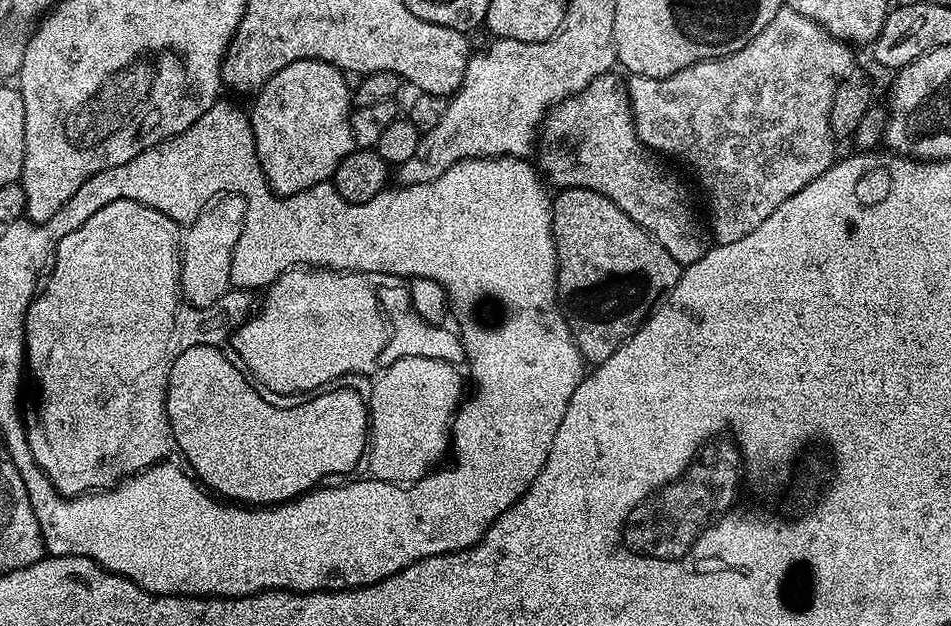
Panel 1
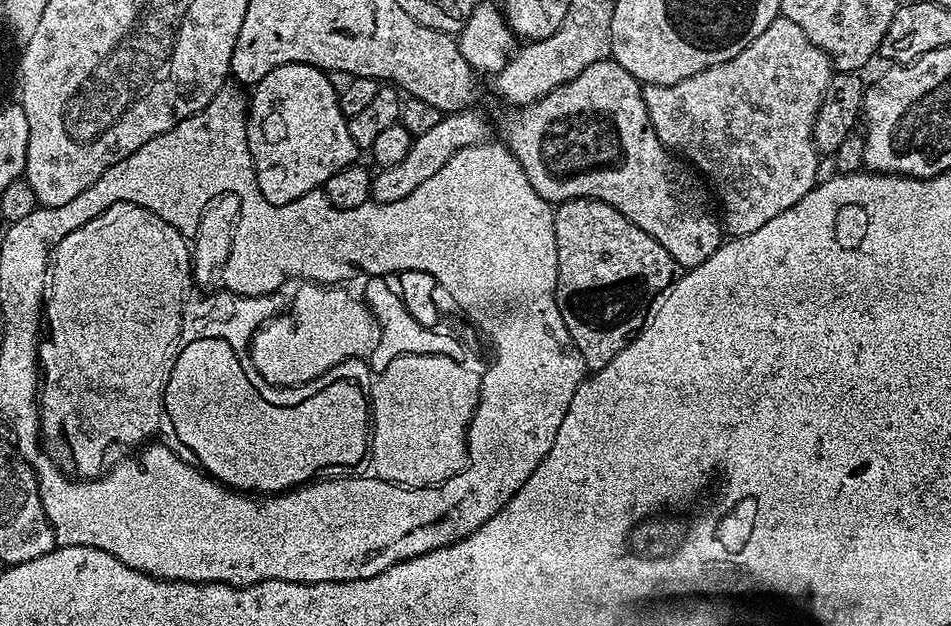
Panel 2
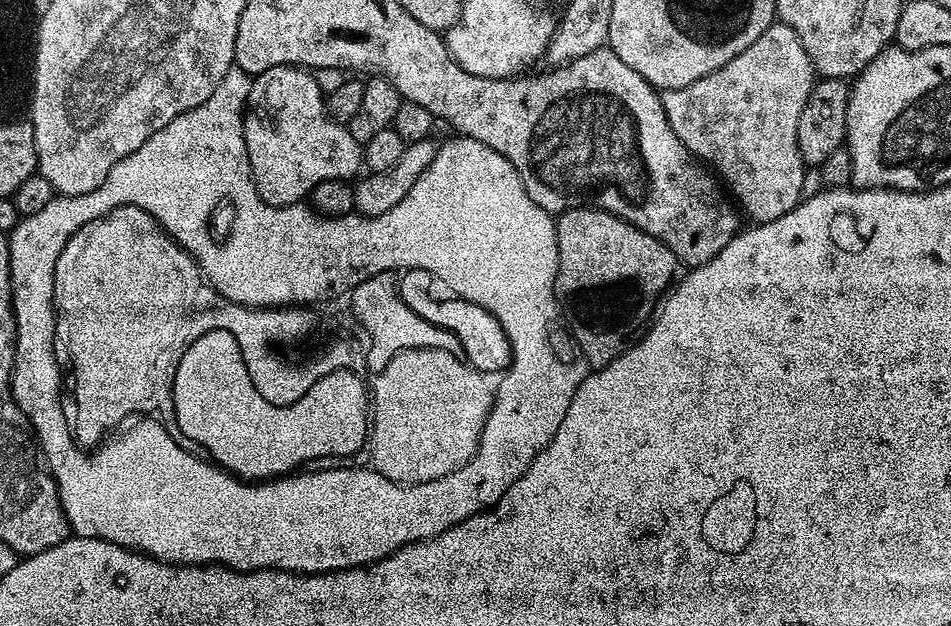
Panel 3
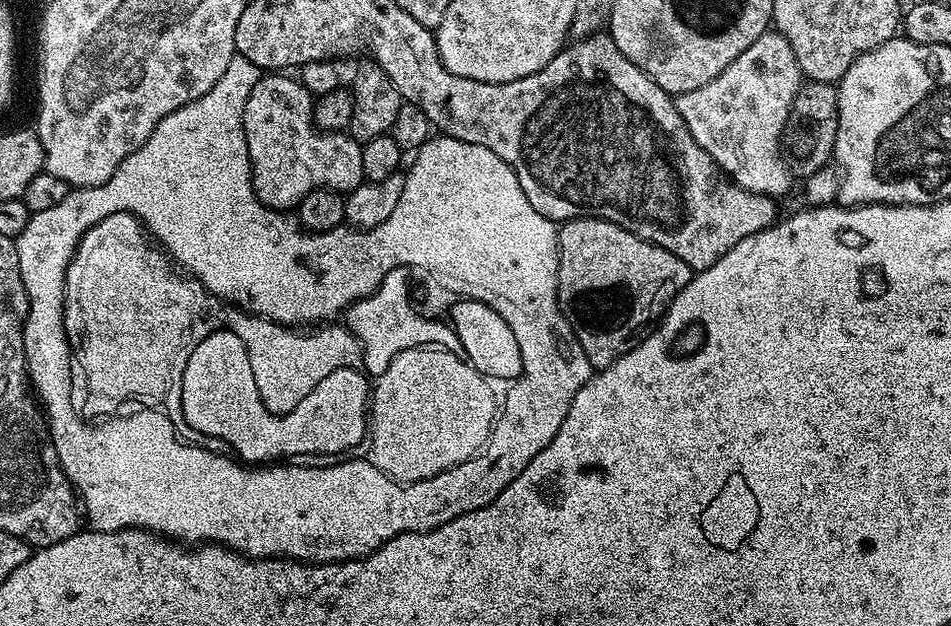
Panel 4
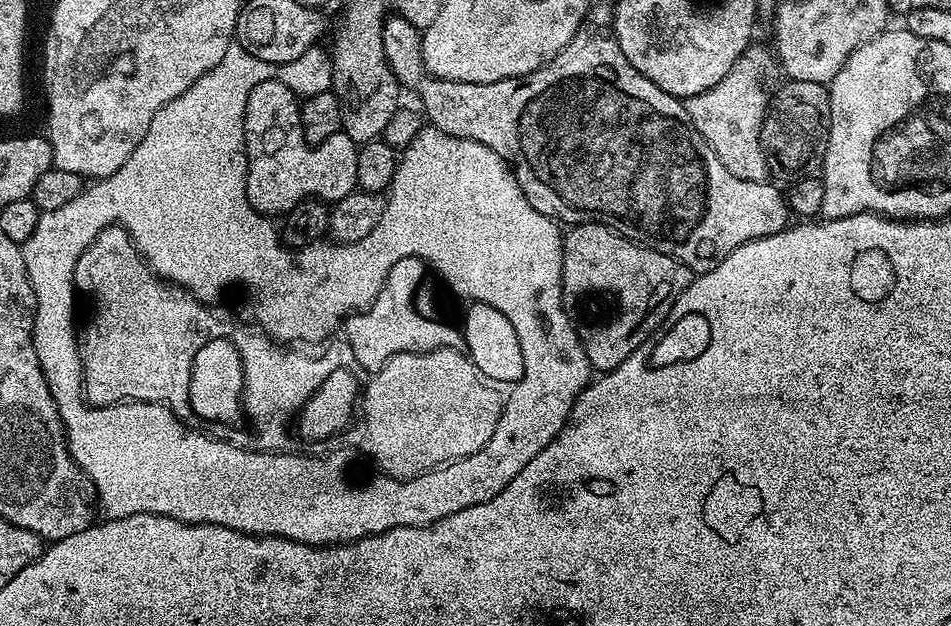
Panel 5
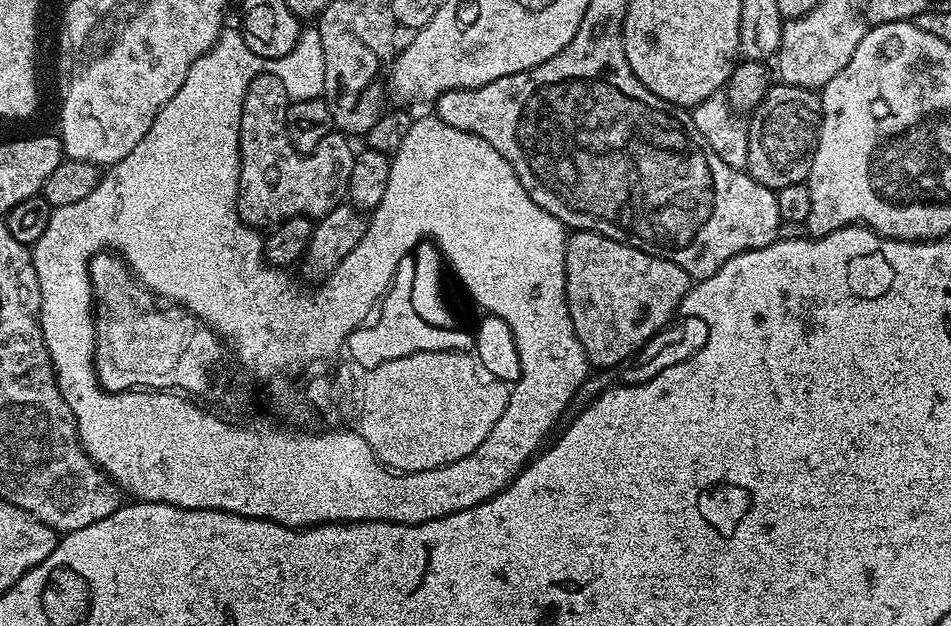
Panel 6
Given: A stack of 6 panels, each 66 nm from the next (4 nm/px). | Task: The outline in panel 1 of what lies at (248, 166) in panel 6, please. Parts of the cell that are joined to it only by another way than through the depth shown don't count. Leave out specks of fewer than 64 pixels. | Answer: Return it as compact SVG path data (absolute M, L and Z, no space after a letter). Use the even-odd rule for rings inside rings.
M299 60L290 62L278 74L274 74L255 93L256 100L250 107L250 123L256 157L264 171L268 187L278 196L293 196L310 190L310 186L329 183L340 163L356 148L356 139L352 137L352 117L354 100L344 82L344 73L321 60Z

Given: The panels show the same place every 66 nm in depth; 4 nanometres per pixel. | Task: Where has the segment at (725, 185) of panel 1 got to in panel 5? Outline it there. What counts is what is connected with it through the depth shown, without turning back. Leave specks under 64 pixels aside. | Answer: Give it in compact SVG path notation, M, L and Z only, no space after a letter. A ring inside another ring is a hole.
M759 42L753 43L734 62L730 74L726 74L718 86L710 86L710 90L702 90L702 94L694 94L683 101L694 130L698 130L710 150L718 154L718 162L738 178L764 180L770 172L760 135L770 103L770 88L768 92L768 80L764 76L777 68L778 60L773 49L763 48Z

